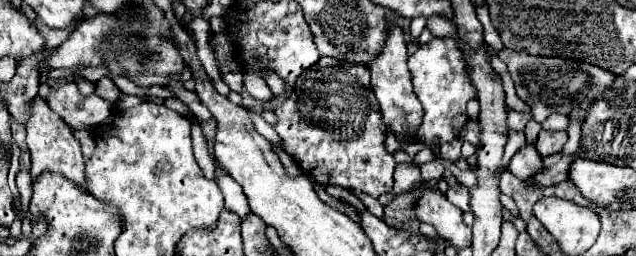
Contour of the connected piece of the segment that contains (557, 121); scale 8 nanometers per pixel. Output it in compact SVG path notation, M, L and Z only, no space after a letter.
M552 114L552 116L548 116L540 126L542 126L542 128L548 128L548 130L566 130L566 128L568 128L568 116Z

